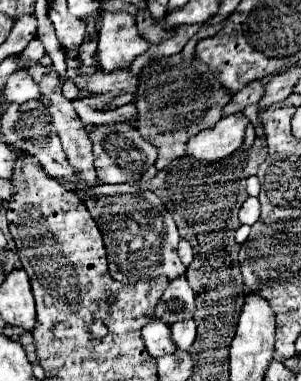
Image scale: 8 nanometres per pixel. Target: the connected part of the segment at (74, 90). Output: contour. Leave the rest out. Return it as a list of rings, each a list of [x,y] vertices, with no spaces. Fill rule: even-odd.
[[[65,82],[62,86],[62,93],[67,100],[77,100],[77,98],[89,95],[88,92],[81,92],[73,82]]]

